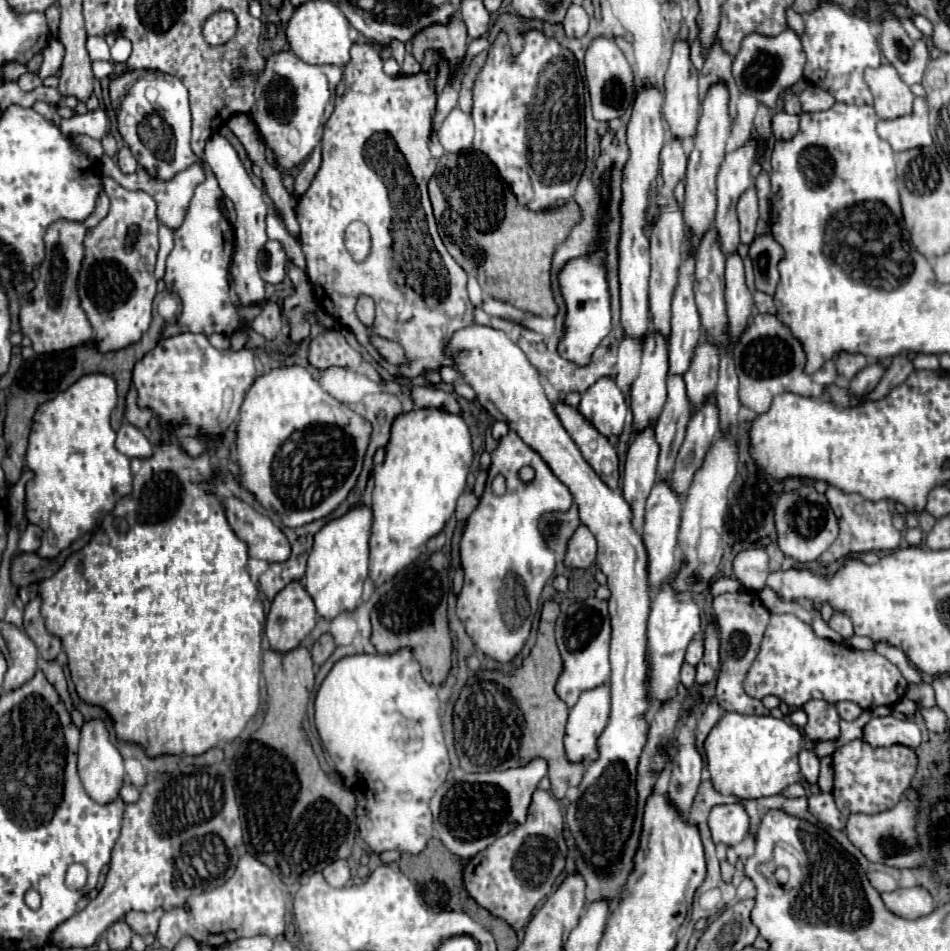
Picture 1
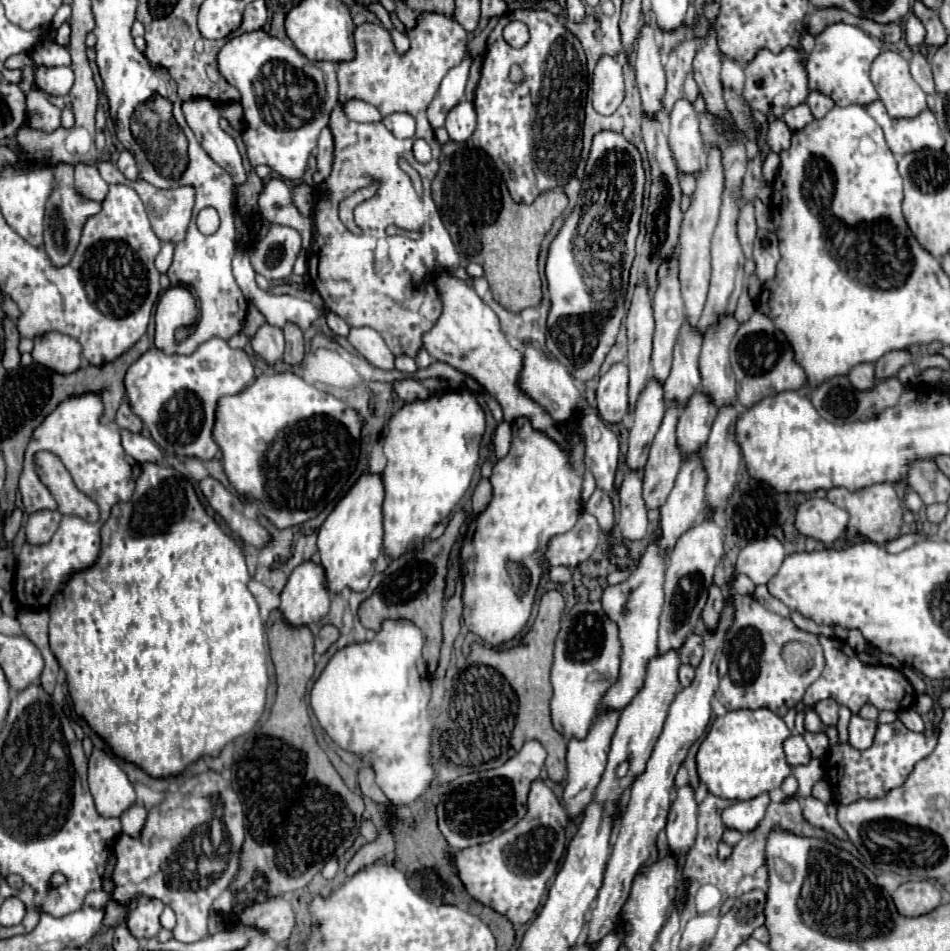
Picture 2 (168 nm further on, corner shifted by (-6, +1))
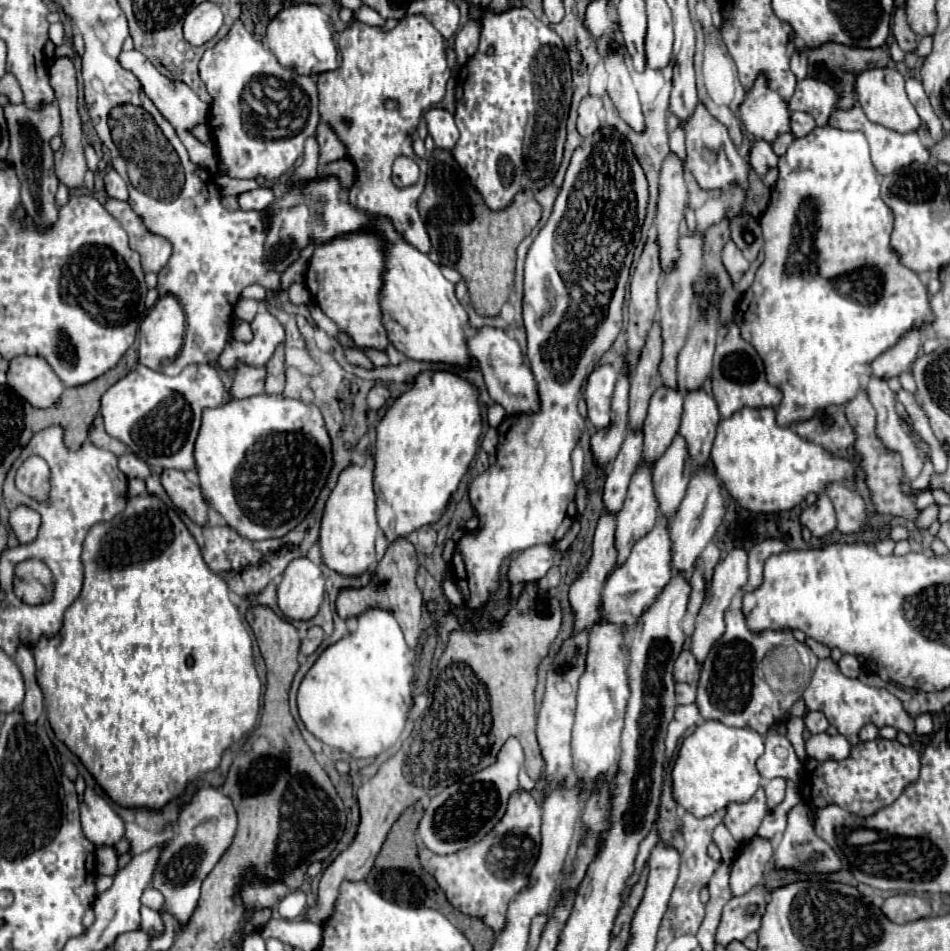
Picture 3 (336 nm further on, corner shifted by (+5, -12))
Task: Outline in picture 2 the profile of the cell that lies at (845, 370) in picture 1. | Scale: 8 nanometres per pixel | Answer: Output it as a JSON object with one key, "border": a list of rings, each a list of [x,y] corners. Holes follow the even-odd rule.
{"border":[[[860,363],[860,365],[856,365],[850,371],[848,379],[854,385],[854,389],[874,389],[874,385],[878,383],[876,377],[874,377],[874,365],[872,363]]]}

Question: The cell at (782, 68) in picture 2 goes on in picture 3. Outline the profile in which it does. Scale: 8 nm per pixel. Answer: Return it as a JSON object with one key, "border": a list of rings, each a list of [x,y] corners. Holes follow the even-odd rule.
{"border":[[[759,74],[739,106],[739,118],[745,130],[755,138],[773,142],[779,134],[791,130],[789,116],[789,104],[775,90],[769,90],[765,74]]]}

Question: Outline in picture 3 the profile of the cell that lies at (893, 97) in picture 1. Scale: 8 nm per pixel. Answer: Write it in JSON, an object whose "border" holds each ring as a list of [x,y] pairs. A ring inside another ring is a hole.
{"border":[[[869,68],[857,76],[855,90],[859,92],[861,106],[871,122],[891,128],[895,132],[913,132],[919,128],[921,118],[913,108],[913,104],[909,102],[903,84],[905,84],[905,78],[895,68]]]}

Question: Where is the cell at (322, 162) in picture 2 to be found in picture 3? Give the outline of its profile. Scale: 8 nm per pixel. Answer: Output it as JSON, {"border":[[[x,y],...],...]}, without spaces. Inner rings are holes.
{"border":[[[325,122],[317,126],[317,142],[319,142],[319,162],[321,164],[329,164],[329,162],[345,158],[343,144],[339,142],[335,132]]]}

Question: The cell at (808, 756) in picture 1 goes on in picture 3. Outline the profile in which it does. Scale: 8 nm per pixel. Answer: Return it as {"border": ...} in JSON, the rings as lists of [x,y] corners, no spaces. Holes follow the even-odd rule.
{"border":[[[771,732],[765,736],[765,754],[759,758],[757,766],[763,778],[763,784],[777,776],[799,778],[799,772],[801,772],[801,762],[791,742],[777,732]]]}

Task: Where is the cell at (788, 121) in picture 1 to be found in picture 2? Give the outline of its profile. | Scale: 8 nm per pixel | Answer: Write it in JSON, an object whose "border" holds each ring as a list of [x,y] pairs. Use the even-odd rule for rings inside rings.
{"border":[[[770,119],[768,123],[768,145],[772,151],[780,153],[784,149],[790,147],[790,137],[792,137],[792,131],[786,127],[786,123],[782,119]]]}

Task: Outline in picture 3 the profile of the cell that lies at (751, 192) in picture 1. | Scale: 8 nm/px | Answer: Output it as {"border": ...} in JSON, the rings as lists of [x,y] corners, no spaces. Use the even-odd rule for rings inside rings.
{"border":[[[729,240],[723,248],[723,264],[731,276],[731,280],[737,284],[741,280],[741,276],[749,270],[749,262],[745,260],[743,252],[735,246],[733,240]]]}

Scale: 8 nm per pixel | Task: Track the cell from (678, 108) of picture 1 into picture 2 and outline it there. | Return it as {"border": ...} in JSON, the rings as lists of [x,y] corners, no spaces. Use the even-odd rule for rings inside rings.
{"border":[[[680,99],[670,113],[668,141],[678,169],[696,175],[706,149],[698,131],[698,115],[692,103],[686,99]]]}

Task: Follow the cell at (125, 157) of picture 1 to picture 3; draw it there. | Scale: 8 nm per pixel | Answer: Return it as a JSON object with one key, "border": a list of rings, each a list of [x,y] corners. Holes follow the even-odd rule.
{"border":[[[113,168],[105,174],[105,190],[107,190],[107,194],[111,198],[127,200],[127,184],[125,184],[125,180]]]}

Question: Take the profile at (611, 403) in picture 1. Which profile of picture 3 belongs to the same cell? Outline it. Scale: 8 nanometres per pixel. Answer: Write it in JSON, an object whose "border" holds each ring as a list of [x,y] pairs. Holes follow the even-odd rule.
{"border":[[[611,364],[597,366],[585,384],[585,402],[589,410],[589,420],[597,430],[611,424],[611,398],[615,388],[617,372]]]}

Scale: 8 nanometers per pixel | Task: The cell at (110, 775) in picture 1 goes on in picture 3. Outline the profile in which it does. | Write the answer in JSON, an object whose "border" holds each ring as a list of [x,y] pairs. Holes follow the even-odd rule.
{"border":[[[87,788],[81,802],[81,828],[95,846],[115,846],[125,834],[121,816],[111,808],[109,800]]]}

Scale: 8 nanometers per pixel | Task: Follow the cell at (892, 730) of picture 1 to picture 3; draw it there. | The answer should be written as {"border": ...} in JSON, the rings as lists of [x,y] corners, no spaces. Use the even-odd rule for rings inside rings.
{"border":[[[813,734],[805,742],[805,750],[809,758],[815,760],[845,760],[851,752],[851,744],[845,736],[829,736],[829,734]]]}

